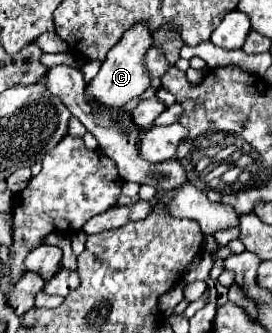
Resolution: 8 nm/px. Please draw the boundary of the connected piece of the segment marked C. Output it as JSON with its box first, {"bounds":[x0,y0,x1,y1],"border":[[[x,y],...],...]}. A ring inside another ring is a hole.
{"bounds":[85,22,153,108],"border":[[[143,22],[131,26],[123,34],[119,44],[115,44],[115,48],[109,50],[99,74],[89,82],[89,86],[85,90],[87,98],[91,102],[97,102],[99,106],[119,108],[119,106],[125,106],[133,96],[143,94],[151,86],[151,78],[147,76],[147,68],[143,68],[145,54],[151,46],[153,46],[153,32]]]}

